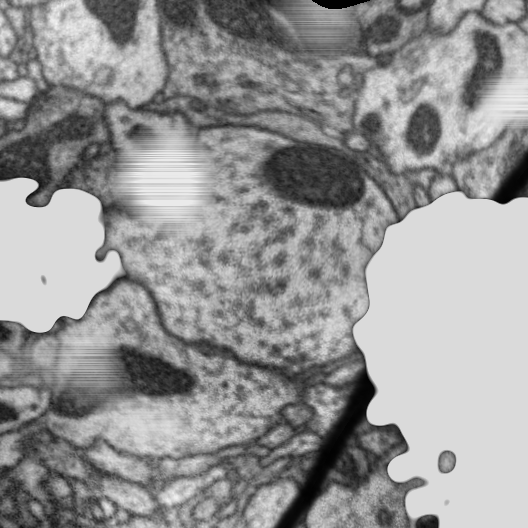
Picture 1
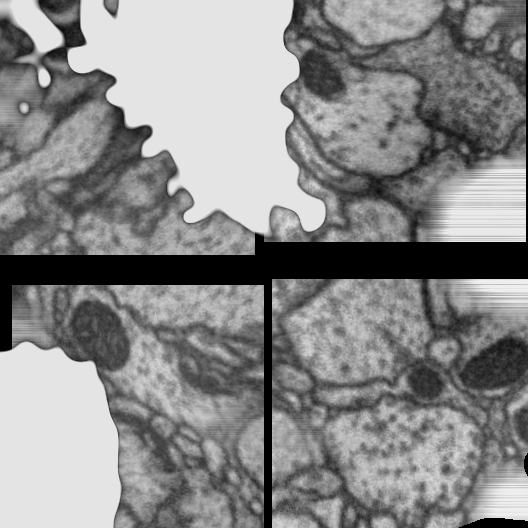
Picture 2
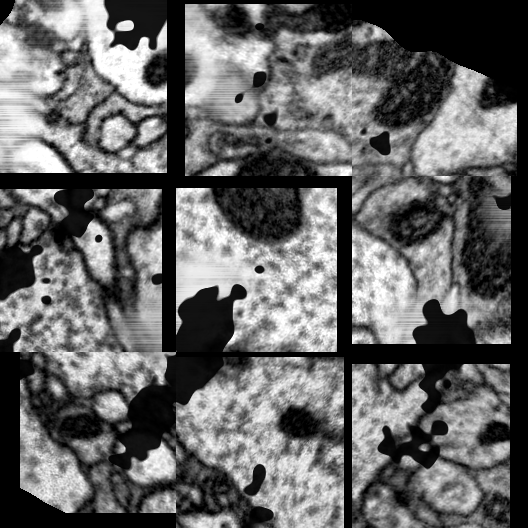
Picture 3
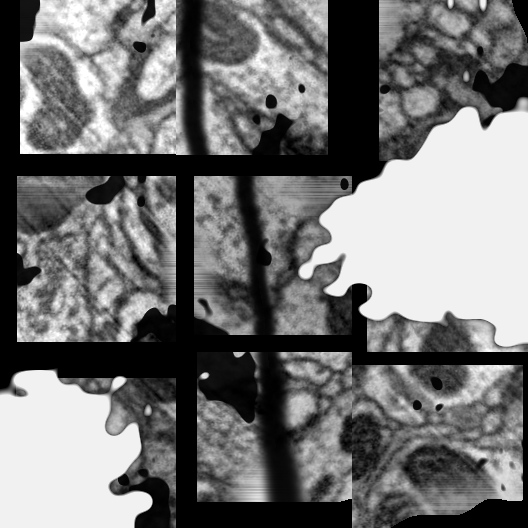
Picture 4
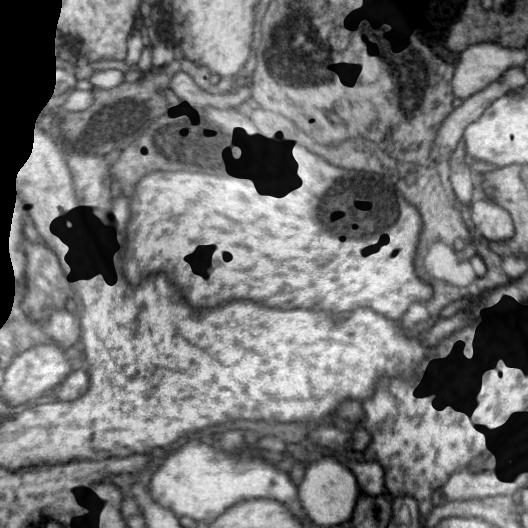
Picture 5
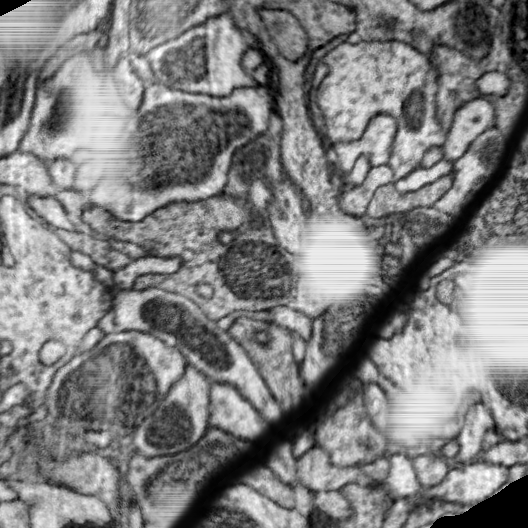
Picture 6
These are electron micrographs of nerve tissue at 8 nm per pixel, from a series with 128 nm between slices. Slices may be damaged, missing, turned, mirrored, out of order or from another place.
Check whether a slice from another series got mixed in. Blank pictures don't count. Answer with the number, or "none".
6

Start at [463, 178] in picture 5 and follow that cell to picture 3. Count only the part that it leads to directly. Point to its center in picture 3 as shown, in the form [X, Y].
[150, 128]

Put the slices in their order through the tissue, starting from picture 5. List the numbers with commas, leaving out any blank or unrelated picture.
5, 3, 1, 4, 2

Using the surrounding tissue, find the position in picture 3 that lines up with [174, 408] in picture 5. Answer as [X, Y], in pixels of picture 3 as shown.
[273, 470]

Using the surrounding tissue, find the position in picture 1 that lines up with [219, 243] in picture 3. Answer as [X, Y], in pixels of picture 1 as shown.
[331, 231]

